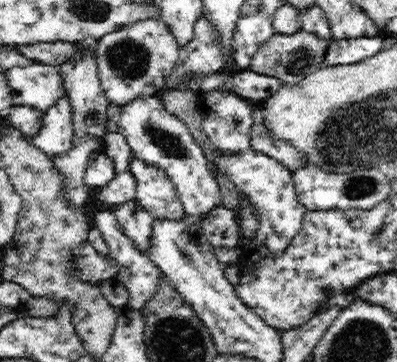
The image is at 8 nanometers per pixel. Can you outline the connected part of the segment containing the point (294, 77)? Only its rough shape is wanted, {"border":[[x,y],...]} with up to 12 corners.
{"border":[[303,29],[275,33],[248,70],[299,84],[324,62],[329,41]]}

